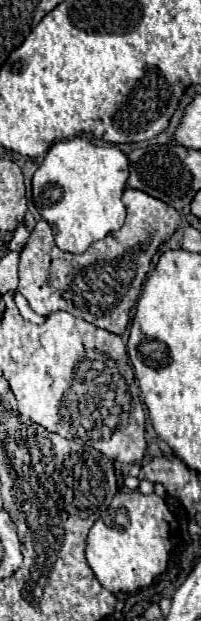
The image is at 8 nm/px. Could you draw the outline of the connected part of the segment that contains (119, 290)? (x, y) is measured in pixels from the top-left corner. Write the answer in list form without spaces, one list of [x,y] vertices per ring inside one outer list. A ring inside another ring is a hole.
[[[126,188],[122,200],[128,210],[124,226],[88,248],[96,262],[84,262],[84,254],[62,252],[54,244],[52,228],[46,220],[40,220],[34,226],[20,252],[18,290],[36,314],[48,316],[62,308],[108,332],[122,334],[126,330],[130,308],[134,306],[142,290],[142,282],[148,276],[152,254],[176,232],[180,226],[180,214],[172,206],[134,188]]]

